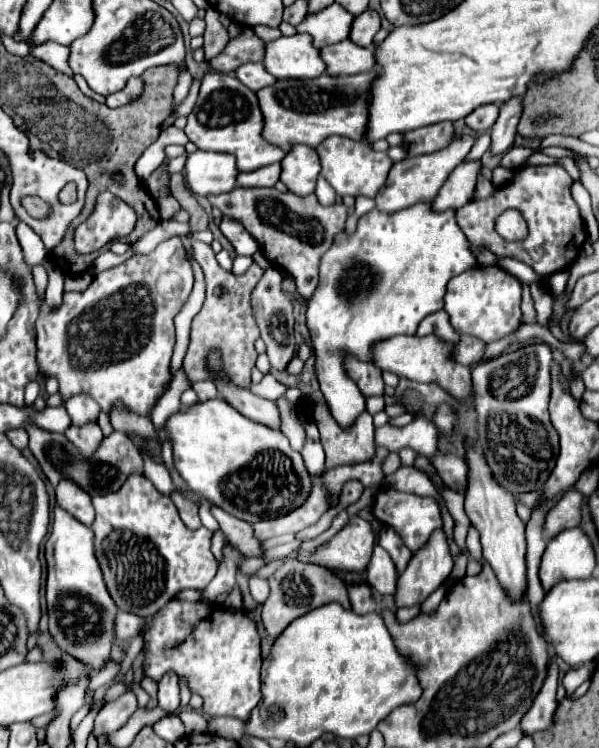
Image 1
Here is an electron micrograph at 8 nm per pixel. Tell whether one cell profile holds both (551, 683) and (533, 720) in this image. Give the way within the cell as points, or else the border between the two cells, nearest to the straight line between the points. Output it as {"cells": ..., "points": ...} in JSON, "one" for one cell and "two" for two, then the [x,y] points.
{"cells":"one","points":[[533,719]]}

